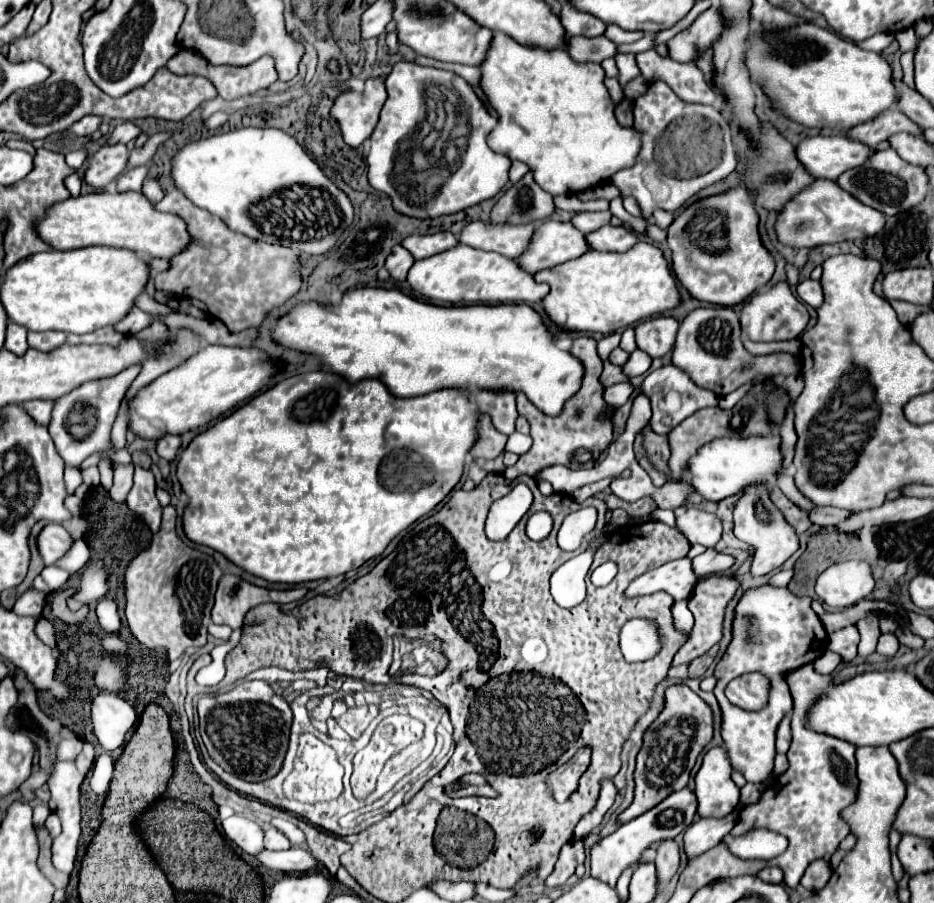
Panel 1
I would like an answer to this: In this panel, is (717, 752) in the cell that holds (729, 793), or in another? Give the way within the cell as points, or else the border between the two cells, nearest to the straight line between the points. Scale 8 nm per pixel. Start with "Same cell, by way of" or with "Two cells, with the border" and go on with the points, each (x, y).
Same cell, by way of (717, 792), (718, 774)

